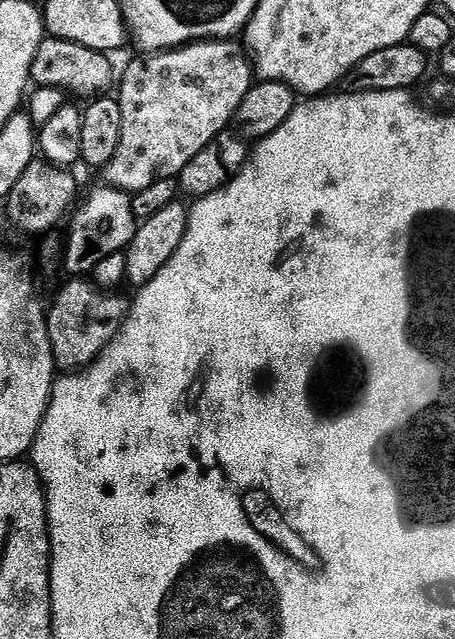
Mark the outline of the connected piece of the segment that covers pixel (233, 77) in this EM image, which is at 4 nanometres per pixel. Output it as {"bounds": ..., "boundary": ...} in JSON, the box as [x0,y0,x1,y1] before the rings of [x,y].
{"bounds":[103,40,255,196],"boundary":[[[202,40],[199,42],[190,42],[187,46],[178,46],[171,50],[163,50],[160,52],[149,52],[145,58],[137,58],[125,70],[125,75],[120,75],[119,86],[121,82],[121,94],[119,93],[119,101],[121,111],[123,112],[123,136],[119,140],[119,149],[115,152],[115,156],[111,156],[111,164],[103,167],[105,174],[104,181],[108,185],[114,186],[116,190],[123,190],[126,194],[134,196],[141,190],[152,186],[153,182],[163,181],[165,179],[176,179],[183,168],[187,168],[187,164],[193,157],[199,156],[199,152],[203,152],[203,148],[207,148],[207,144],[211,144],[211,140],[215,140],[215,136],[226,133],[230,129],[234,116],[239,112],[239,104],[243,104],[243,100],[247,96],[247,92],[255,84],[255,67],[242,43],[237,40]]]}

